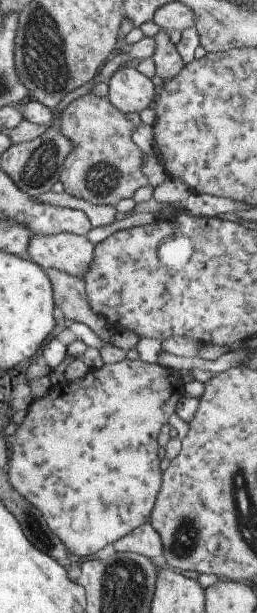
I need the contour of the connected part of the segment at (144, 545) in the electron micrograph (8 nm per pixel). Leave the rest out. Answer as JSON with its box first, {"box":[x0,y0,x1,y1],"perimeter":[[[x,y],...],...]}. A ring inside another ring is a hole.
{"box":[112,521,163,559],"perimeter":[[[146,521],[132,529],[124,537],[112,543],[114,551],[138,554],[142,557],[152,559],[163,553],[162,541],[154,528]]]}

